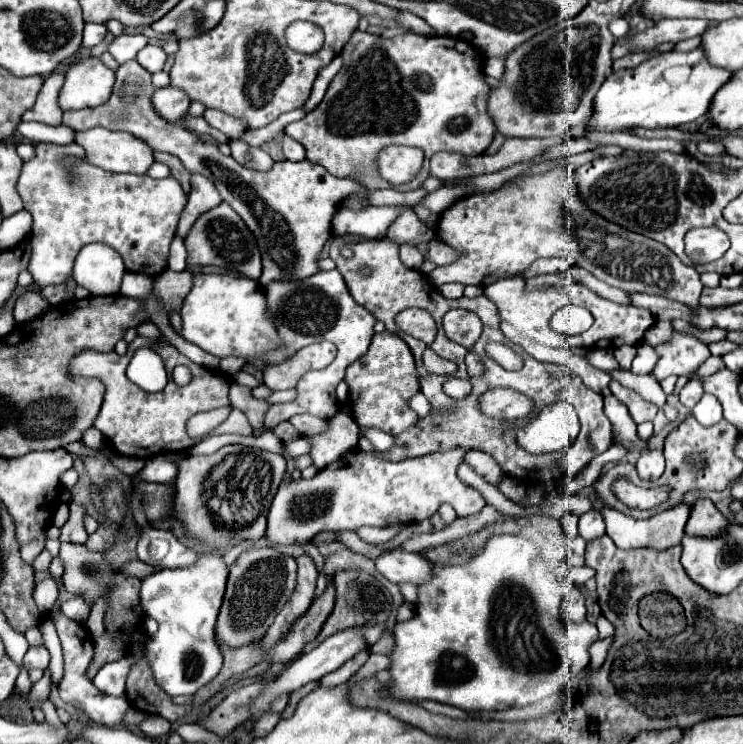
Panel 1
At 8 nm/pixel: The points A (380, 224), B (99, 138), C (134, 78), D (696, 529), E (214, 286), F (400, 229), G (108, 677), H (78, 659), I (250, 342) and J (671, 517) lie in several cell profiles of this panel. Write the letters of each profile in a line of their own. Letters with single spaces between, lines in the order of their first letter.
A
B
C
D
E I
F
G
H
J

